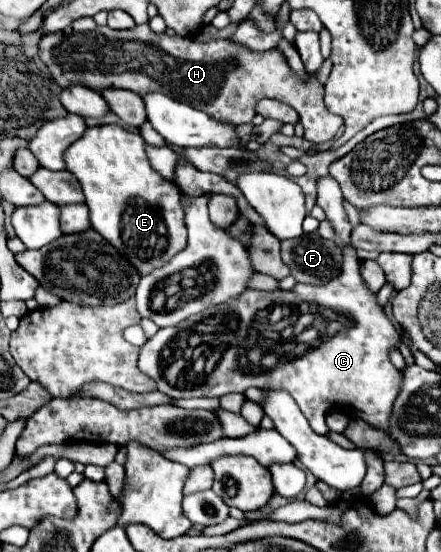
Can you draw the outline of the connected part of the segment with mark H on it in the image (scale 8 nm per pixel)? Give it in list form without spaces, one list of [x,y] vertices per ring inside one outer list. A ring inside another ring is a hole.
[[[83,17],[75,19],[63,31],[43,35],[39,41],[39,57],[63,89],[85,85],[97,91],[109,87],[129,89],[139,95],[157,91],[233,125],[251,123],[257,101],[265,97],[279,99],[299,113],[305,139],[313,143],[333,139],[343,125],[343,119],[325,107],[323,85],[317,75],[309,73],[307,79],[297,75],[277,47],[269,51],[249,51],[249,47],[231,39],[209,39],[203,43],[195,37],[157,35],[149,25],[115,31],[107,25],[97,25],[93,17]]]

